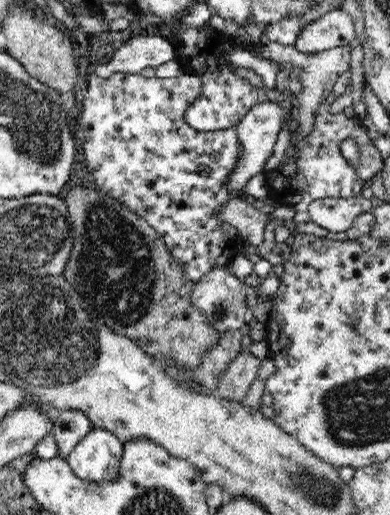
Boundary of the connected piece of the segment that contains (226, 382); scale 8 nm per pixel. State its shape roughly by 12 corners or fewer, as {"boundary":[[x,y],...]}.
{"boundary":[[240,351],[222,374],[216,394],[244,402],[260,359]]}

